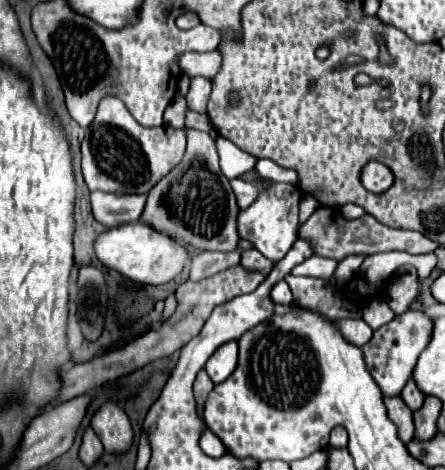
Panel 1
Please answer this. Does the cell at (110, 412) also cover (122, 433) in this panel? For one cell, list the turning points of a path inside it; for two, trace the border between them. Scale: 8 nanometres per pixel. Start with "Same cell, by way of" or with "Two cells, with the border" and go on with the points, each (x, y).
Same cell, by way of (122, 419)

